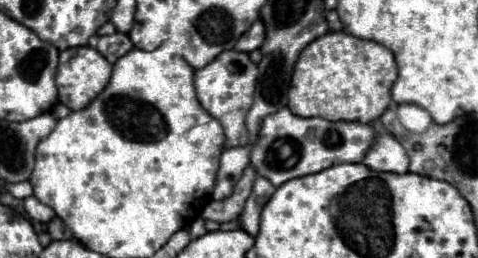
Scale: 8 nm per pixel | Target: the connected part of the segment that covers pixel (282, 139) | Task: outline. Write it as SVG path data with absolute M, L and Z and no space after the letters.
M284 107L262 121L258 139L252 145L250 165L260 177L266 177L274 187L280 187L290 179L318 173L338 163L360 163L362 153L370 147L370 137L374 137L370 125L348 121L334 123L320 117L304 119Z

